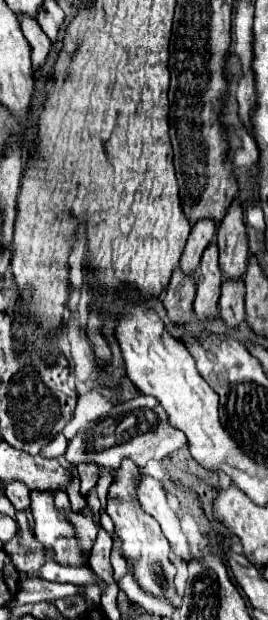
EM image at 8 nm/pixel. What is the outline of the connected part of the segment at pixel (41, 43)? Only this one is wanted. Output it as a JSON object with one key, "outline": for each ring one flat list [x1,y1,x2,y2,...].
{"outline":[[22,16,20,18,20,26,22,26,22,32,32,48,32,66,36,70,42,68,42,64,46,62,48,58,48,52,50,52,50,38,42,32,42,28,38,26,38,22,32,18,32,16]]}

